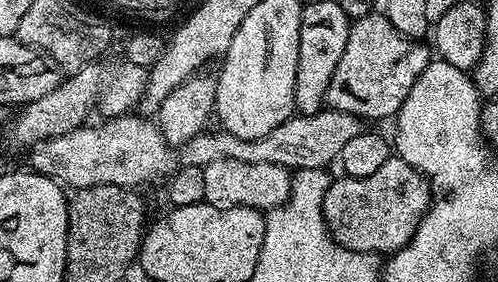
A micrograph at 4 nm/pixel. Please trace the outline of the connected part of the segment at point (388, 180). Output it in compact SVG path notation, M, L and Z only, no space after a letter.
M392 157L372 177L338 177L323 195L322 219L331 239L348 251L394 253L409 242L410 235L428 206L428 198L417 183L414 168Z

